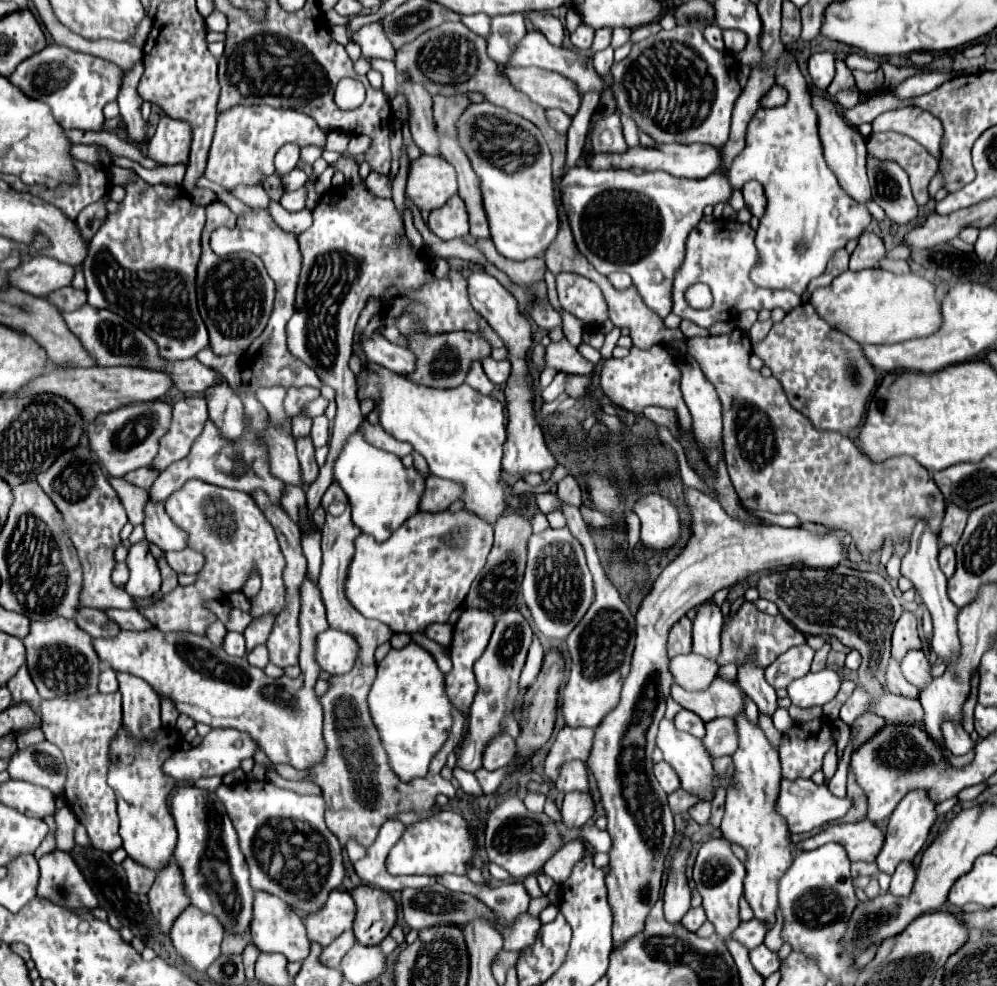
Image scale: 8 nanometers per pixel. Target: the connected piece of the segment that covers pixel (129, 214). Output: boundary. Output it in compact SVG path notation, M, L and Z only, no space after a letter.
M139 176L123 186L125 198L115 214L109 214L97 234L91 238L87 248L87 258L81 268L87 282L87 302L95 308L105 308L115 312L137 328L141 328L159 348L163 360L189 360L197 352L209 348L209 334L199 316L195 300L195 268L201 256L199 240L205 226L205 208L193 204L185 190L165 184L147 184Z

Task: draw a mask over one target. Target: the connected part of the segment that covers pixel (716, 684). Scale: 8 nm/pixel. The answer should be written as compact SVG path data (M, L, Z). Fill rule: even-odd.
M715 678L709 688L701 692L689 692L677 682L673 682L671 698L685 710L695 712L703 722L721 716L735 716L735 712L743 708L743 690L723 678Z

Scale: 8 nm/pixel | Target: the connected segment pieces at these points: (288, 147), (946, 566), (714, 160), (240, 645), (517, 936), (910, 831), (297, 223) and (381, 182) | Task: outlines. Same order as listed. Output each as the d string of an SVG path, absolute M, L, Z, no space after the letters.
M285 144L275 154L275 168L281 176L285 176L297 166L297 160L299 160L299 146L297 144Z
M941 548L939 550L939 566L947 578L955 572L955 550L953 548Z
M661 144L655 148L633 148L627 156L603 156L593 154L589 156L589 166L599 168L641 168L641 170L663 170L673 176L683 178L707 178L709 174L723 168L723 154L721 150L713 148L711 144Z
M227 632L223 638L223 650L231 656L245 656L245 638L239 632Z
M527 912L523 916L519 916L519 920L515 920L515 928L511 928L511 936L507 936L505 950L519 952L519 950L531 946L537 940L539 926L541 926L539 918L533 918Z
M909 792L895 808L895 812L889 818L889 826L887 826L887 834L885 834L885 844L881 848L881 852L875 858L875 864L879 868L879 872L885 874L893 874L895 868L899 866L899 862L913 862L915 854L921 850L921 846L927 840L927 834L935 822L937 814L935 814L935 804L931 804L931 800L927 800L927 796L923 796L923 792Z
M271 202L271 216L283 228L285 232L293 232L299 236L299 232L305 232L311 226L311 212L309 210L299 210L299 212L289 212L285 210L279 202Z
M369 174L367 180L365 180L367 188L371 194L379 196L379 198L391 198L391 184L389 184L389 178L387 176L379 176L379 174Z

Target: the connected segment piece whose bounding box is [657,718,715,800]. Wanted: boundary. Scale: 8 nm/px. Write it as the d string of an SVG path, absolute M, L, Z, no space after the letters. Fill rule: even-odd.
M663 718L657 732L657 748L663 752L663 760L677 772L681 788L701 796L703 800L715 796L715 790L711 788L713 764L707 760L699 738L677 730L671 720Z

